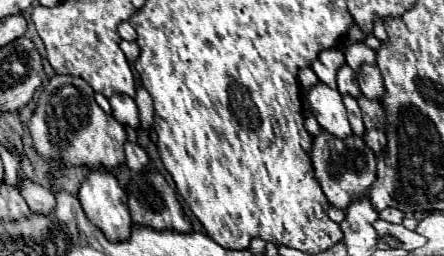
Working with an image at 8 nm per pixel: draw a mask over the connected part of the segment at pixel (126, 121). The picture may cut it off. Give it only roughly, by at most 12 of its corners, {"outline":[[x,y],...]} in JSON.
{"outline":[[130,96],[110,98],[112,116],[138,130],[138,108]]}

